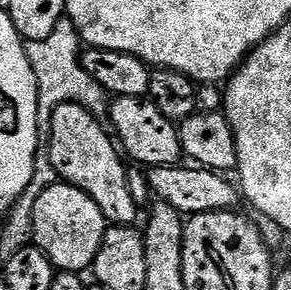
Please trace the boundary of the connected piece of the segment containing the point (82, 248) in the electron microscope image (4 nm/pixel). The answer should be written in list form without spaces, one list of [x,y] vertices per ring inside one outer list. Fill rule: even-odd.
[[[58,180],[35,203],[32,245],[38,246],[58,271],[85,272],[92,267],[106,229],[107,223],[99,204],[95,204],[87,192]]]

